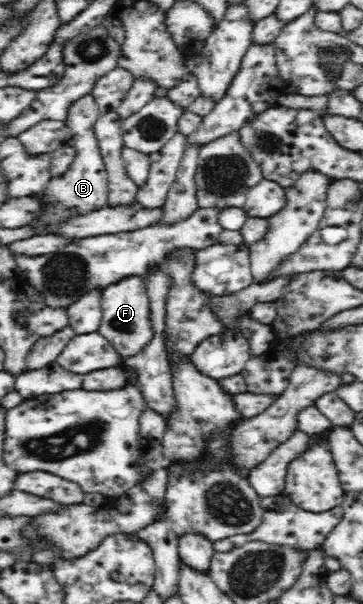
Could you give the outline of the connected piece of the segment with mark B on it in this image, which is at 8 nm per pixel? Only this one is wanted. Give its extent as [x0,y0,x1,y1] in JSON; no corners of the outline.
[28,93,108,235]

